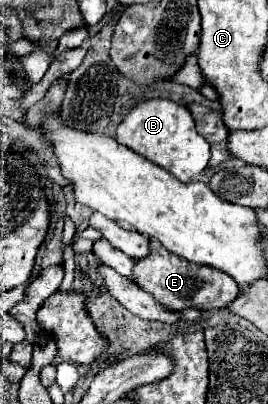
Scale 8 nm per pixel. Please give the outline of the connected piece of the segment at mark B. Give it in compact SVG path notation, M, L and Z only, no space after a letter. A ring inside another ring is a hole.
M154 98L134 106L116 128L116 140L126 148L136 150L146 160L168 170L180 182L190 182L208 166L210 160L210 146L196 132L190 110L168 98Z

